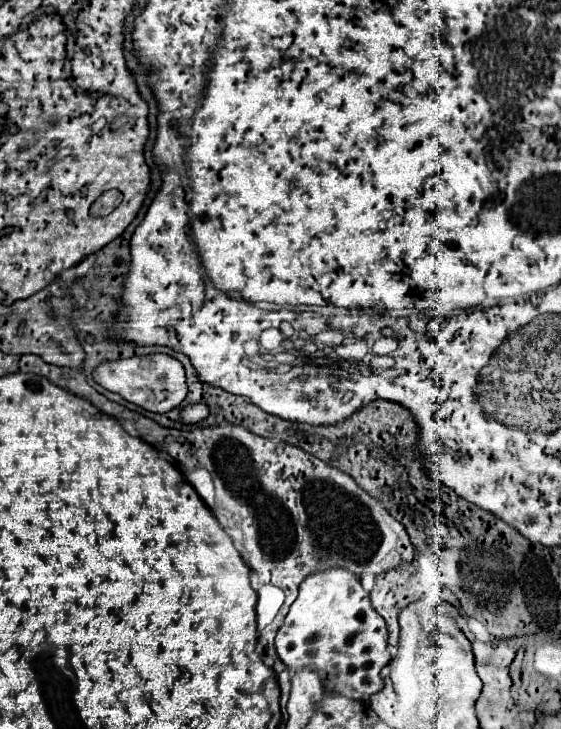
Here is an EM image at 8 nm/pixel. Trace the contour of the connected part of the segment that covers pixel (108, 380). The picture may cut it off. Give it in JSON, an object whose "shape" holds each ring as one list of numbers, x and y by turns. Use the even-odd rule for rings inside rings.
{"shape":[[147,355,147,357,131,357,131,359,119,359,119,361,107,361,101,363,97,369,93,369,93,379,103,389,121,395,125,401,139,405,153,413,167,413,183,403,187,395,185,385,185,371,181,363,169,355]]}

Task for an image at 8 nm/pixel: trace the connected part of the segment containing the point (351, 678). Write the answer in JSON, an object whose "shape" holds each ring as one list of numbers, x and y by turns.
{"shape":[[339,567,313,573,301,583,299,597,277,631,275,651,289,671,297,673,311,667,319,671,327,691,343,693,357,701,367,701,367,695,383,689,381,669,391,661,383,617,373,609,359,579]]}

